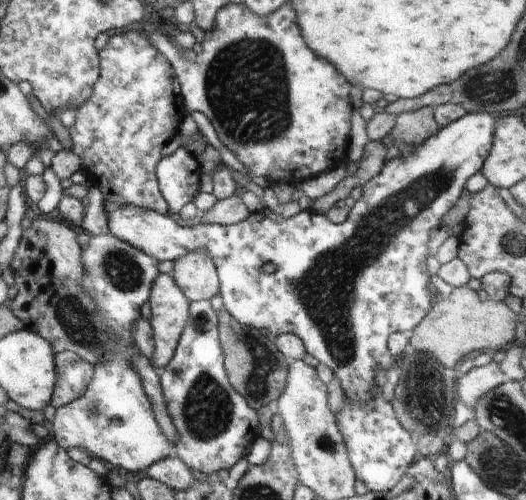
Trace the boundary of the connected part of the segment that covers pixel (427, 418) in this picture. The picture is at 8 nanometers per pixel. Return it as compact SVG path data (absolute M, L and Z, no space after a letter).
M409 344L397 366L400 381L395 387L395 396L390 402L404 429L413 433L415 437L429 433L439 434L439 431L447 429L457 405L458 393L455 393L455 383L458 383L457 379L459 379L457 373L466 375L473 368L473 360L462 362L459 371L445 368L432 354L415 350Z

